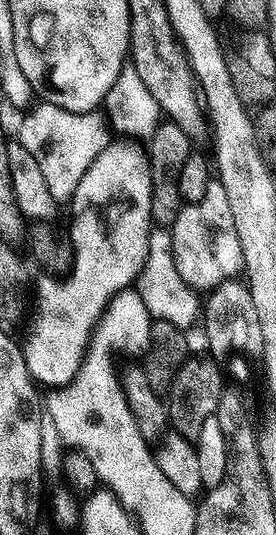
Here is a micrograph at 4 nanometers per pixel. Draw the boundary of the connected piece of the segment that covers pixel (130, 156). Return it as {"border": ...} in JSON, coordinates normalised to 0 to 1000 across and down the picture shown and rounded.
{"border":[[[420,260],[391,269],[366,288],[341,297],[341,305],[326,307],[322,318],[297,329],[279,355],[268,357],[254,385],[261,385],[261,428],[254,426],[254,441],[261,447],[261,501],[243,514],[145,514],[123,525],[123,563],[130,555],[130,602],[101,615],[101,624],[80,636],[80,650],[87,654],[87,677],[109,693],[116,710],[134,721],[159,723],[174,720],[178,729],[225,727],[239,716],[254,716],[254,708],[268,708],[268,701],[283,701],[283,686],[304,680],[304,667],[319,662],[319,649],[333,641],[333,624],[348,621],[362,594],[377,589],[377,576],[399,566],[399,559],[413,551],[428,551],[428,544],[467,538],[507,516],[514,499],[529,492],[529,469],[536,467],[536,439],[554,426],[551,409],[551,359],[543,357],[543,312],[536,310],[536,290],[518,277],[507,279],[489,262],[478,260]]]}

